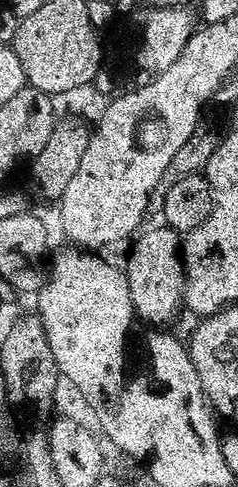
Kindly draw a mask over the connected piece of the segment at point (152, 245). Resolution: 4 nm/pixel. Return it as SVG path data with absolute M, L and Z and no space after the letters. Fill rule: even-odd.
M165 225L145 231L133 240L134 248L130 251L130 260L124 263L124 270L132 293L135 316L141 322L143 319L146 323L166 325L162 323L172 322L178 310L181 312L184 307L182 295L186 291L186 268L182 265L180 235Z

